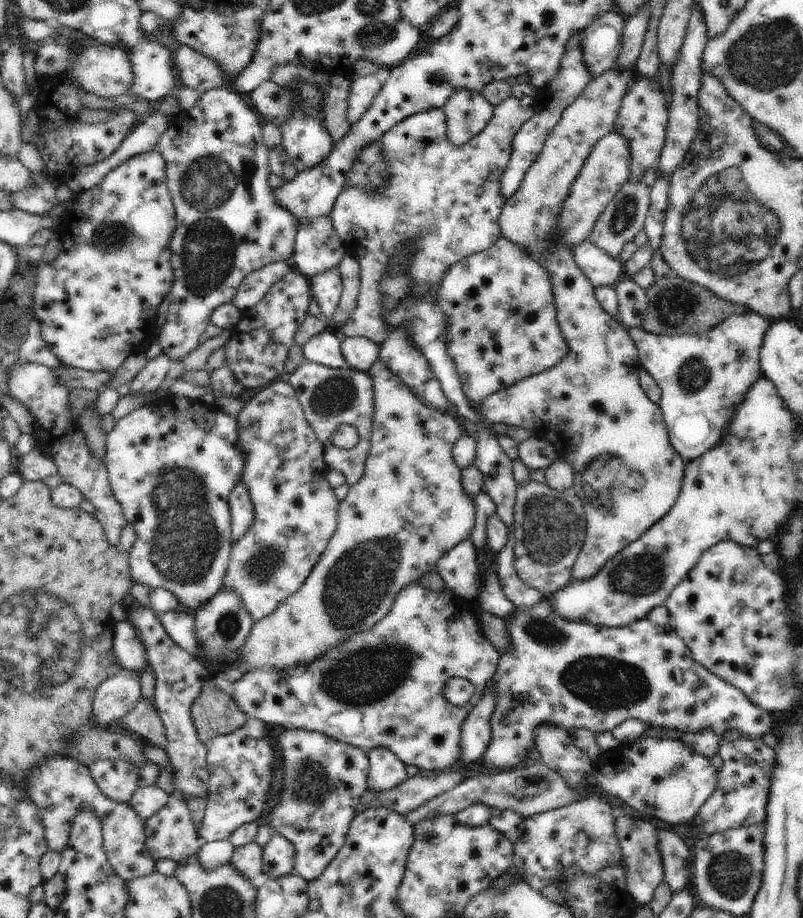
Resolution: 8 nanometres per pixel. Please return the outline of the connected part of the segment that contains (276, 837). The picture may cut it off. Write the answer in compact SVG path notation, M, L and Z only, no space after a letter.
M273 833L263 848L262 872L270 879L290 875L295 865L295 856L295 846L285 836Z

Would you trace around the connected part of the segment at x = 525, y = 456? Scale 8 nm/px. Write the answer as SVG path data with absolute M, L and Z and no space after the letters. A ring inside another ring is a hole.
M528 435L518 445L518 456L529 471L546 470L558 457L554 445L546 439Z

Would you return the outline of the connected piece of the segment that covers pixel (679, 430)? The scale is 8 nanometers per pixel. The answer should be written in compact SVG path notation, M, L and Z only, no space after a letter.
M748 312L732 315L703 335L657 335L640 327L628 329L632 342L638 349L640 364L661 388L659 402L674 450L690 462L708 452L726 432L728 423L744 400L744 395L762 375L759 365L759 350L768 328L773 323L759 314Z

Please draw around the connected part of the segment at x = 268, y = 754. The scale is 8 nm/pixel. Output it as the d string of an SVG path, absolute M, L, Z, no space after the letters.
M241 732L222 735L205 744L207 746L207 767L209 781L207 805L201 827L198 829L200 841L228 841L233 832L243 824L254 823L263 818L266 794L272 786L274 776L274 748L265 736L250 738Z

